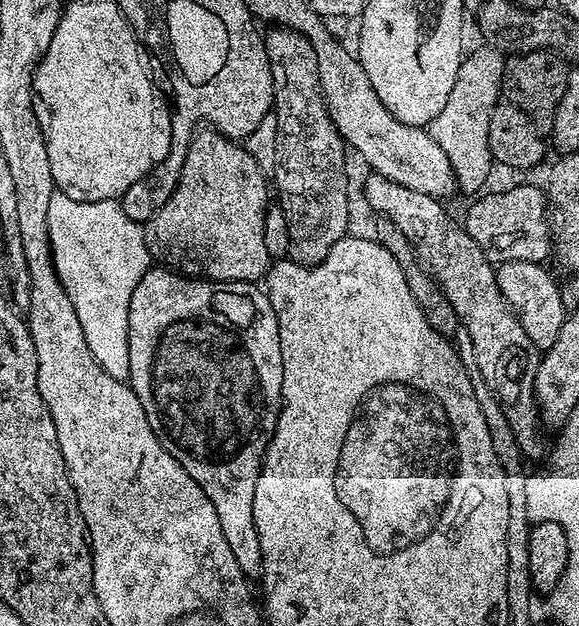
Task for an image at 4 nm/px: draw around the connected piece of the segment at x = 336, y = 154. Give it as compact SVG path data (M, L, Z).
M273 27L270 33L264 34L265 50L267 51L267 59L271 63L271 79L273 80L273 107L272 112L277 115L277 167L275 176L277 176L277 185L275 181L275 193L279 198L281 210L285 212L287 219L287 231L289 232L289 257L298 261L300 265L320 265L324 261L327 251L331 251L331 247L341 237L346 236L350 232L349 229L349 177L345 174L345 153L347 154L347 146L345 140L339 135L339 131L335 127L335 123L331 119L329 109L325 105L325 97L321 93L321 80L319 79L319 67L317 66L317 56L311 47L311 43L302 35L296 33L295 30L288 27Z

